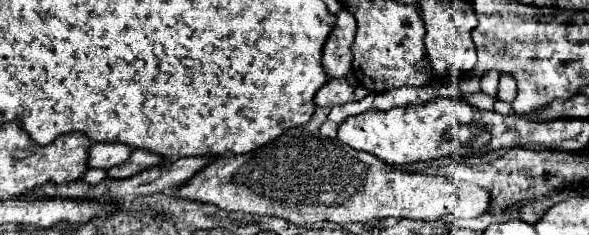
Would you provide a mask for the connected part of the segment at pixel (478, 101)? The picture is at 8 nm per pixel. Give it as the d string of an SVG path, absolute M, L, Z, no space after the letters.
M479 91L479 93L471 93L471 95L463 95L463 99L475 107L475 109L485 109L485 111L493 111L493 103L495 103L495 97Z

